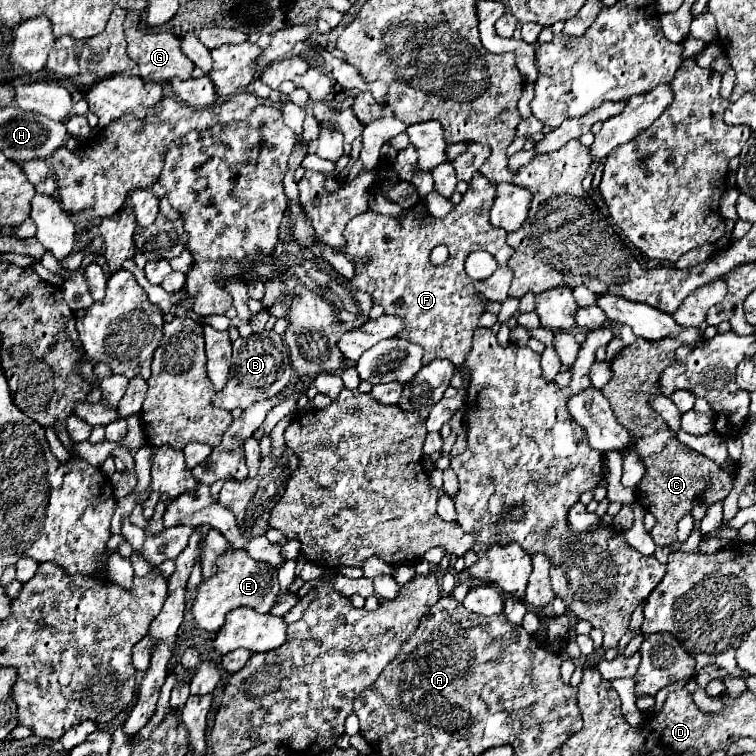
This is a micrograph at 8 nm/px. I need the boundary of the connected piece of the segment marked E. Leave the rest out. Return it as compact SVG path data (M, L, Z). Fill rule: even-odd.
M234 549L220 555L216 575L204 579L198 585L196 599L192 603L192 613L198 627L216 633L218 627L222 627L228 611L236 607L252 607L258 613L268 613L274 601L278 599L278 595L280 595L280 583L278 583L276 569L270 567L268 563L254 561L244 549Z

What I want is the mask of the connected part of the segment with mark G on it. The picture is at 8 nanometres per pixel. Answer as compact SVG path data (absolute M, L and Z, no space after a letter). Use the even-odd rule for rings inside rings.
M136 27L126 31L128 41L128 57L136 61L140 69L140 77L146 83L158 83L158 81L170 81L172 77L190 79L194 71L194 63L180 51L180 39L172 33L144 33Z

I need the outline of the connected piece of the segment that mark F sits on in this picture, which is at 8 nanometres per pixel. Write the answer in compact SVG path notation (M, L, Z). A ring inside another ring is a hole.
M478 174L469 183L462 201L442 219L432 215L416 217L412 209L402 211L400 221L396 215L366 211L354 217L344 229L346 245L338 251L354 265L354 287L382 305L386 315L404 319L404 329L398 337L424 349L424 365L434 359L448 359L454 367L462 367L464 357L470 353L472 333L478 327L480 315L486 311L486 303L478 301L478 297L486 301L504 301L508 297L512 281L508 259L514 255L514 249L506 243L506 231L490 227L489 213L495 189L496 184ZM436 245L446 245L450 251L444 265L430 263L430 251ZM478 249L492 253L500 267L484 281L474 281L464 271L466 257ZM362 259L366 259L366 263L362 263Z

